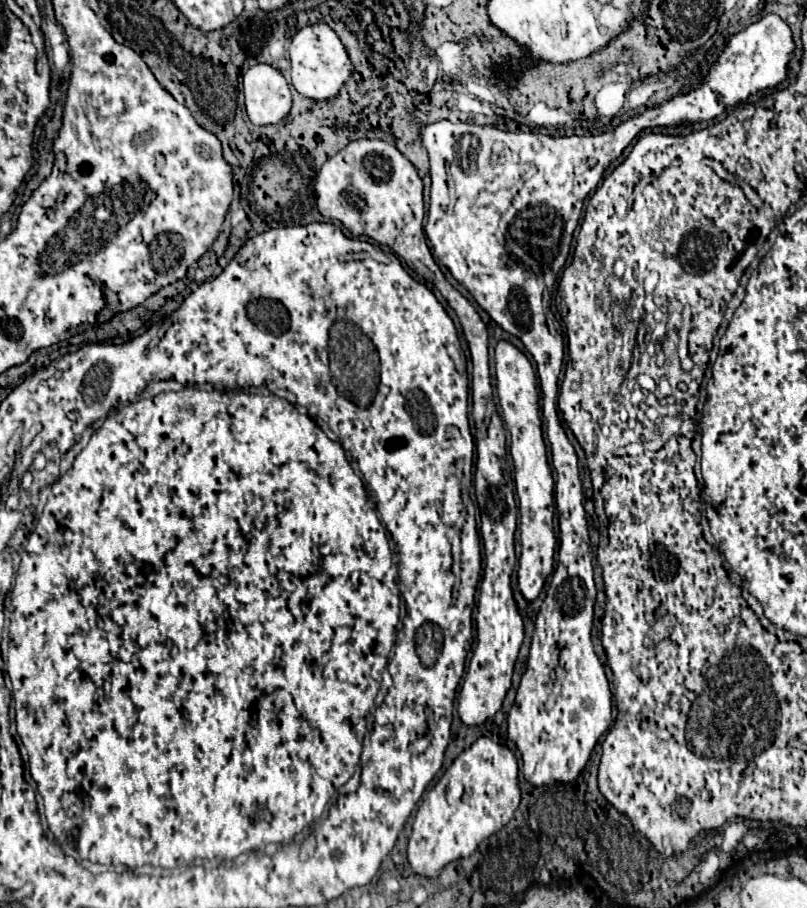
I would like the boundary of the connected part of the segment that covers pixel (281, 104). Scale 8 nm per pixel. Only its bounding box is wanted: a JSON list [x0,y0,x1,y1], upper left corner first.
[244,64,292,124]

